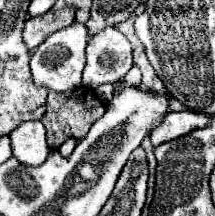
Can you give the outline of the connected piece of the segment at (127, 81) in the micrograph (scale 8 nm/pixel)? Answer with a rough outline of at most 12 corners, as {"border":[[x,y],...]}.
{"border":[[136,64],[117,86],[115,94],[123,87],[139,87],[142,74]]}

